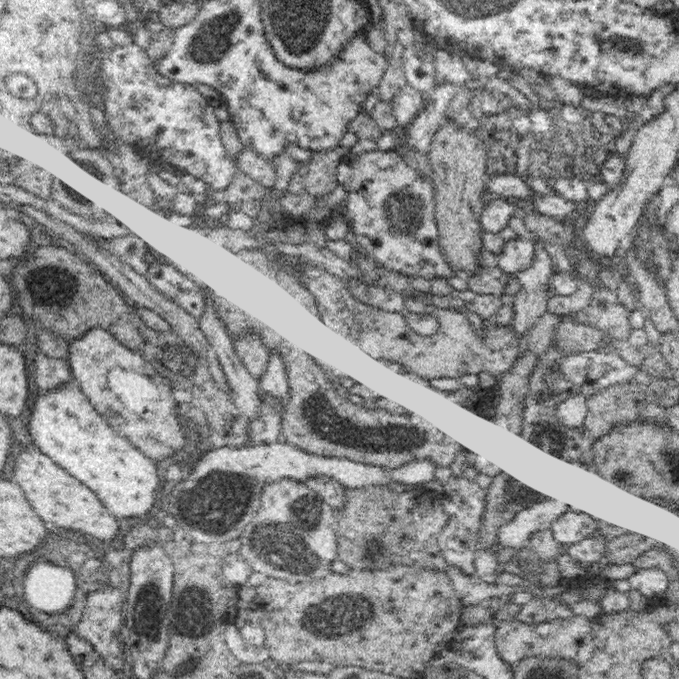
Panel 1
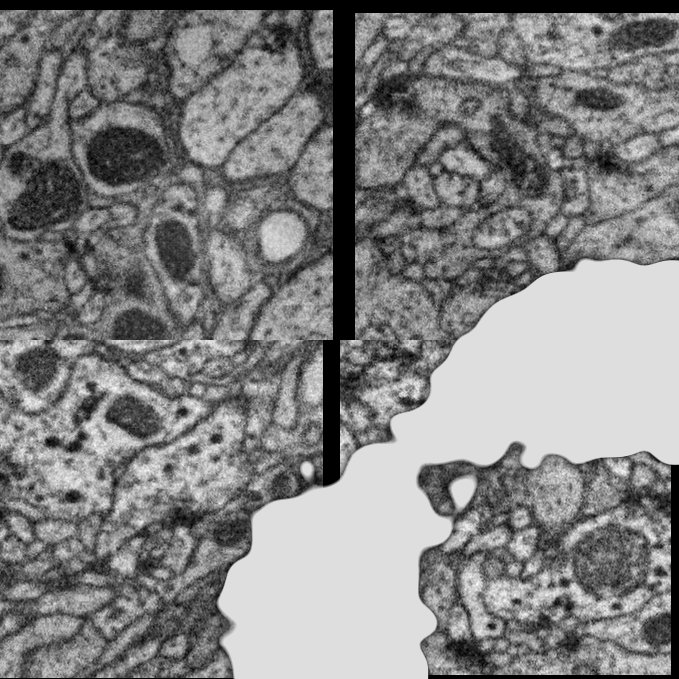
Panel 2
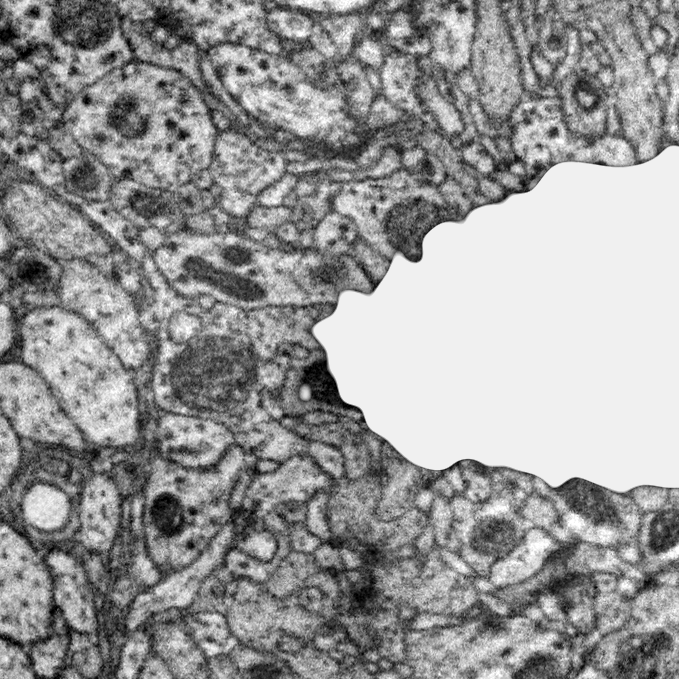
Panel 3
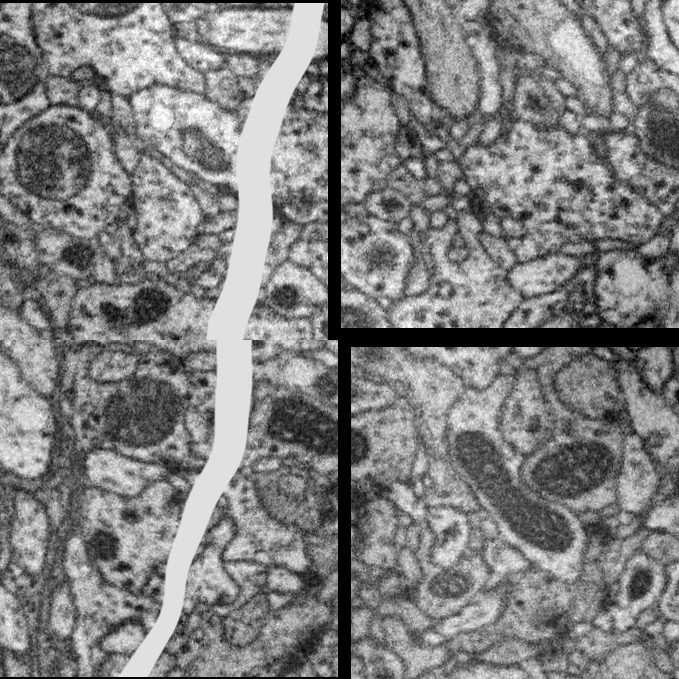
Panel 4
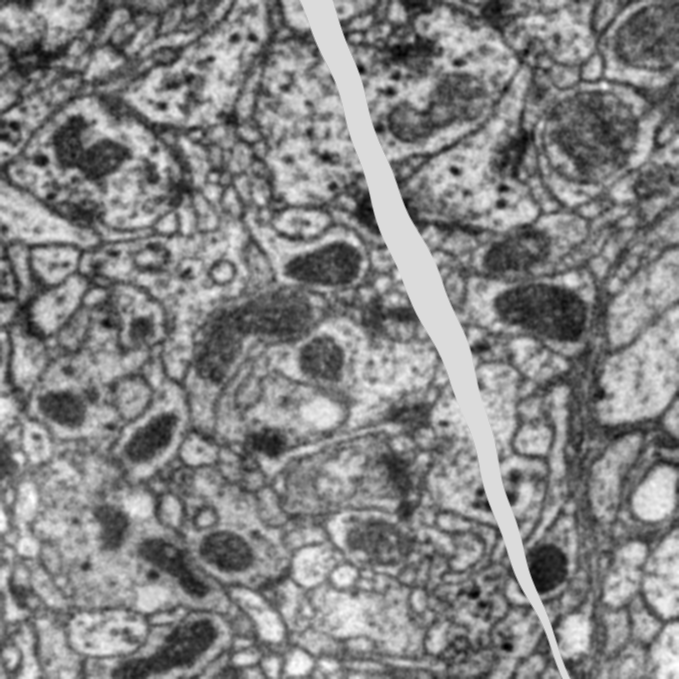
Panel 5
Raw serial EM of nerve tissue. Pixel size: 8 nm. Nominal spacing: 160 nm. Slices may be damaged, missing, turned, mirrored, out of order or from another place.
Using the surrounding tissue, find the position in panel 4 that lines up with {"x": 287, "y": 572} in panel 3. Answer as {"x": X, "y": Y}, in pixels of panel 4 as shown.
{"x": 245, "y": 613}

